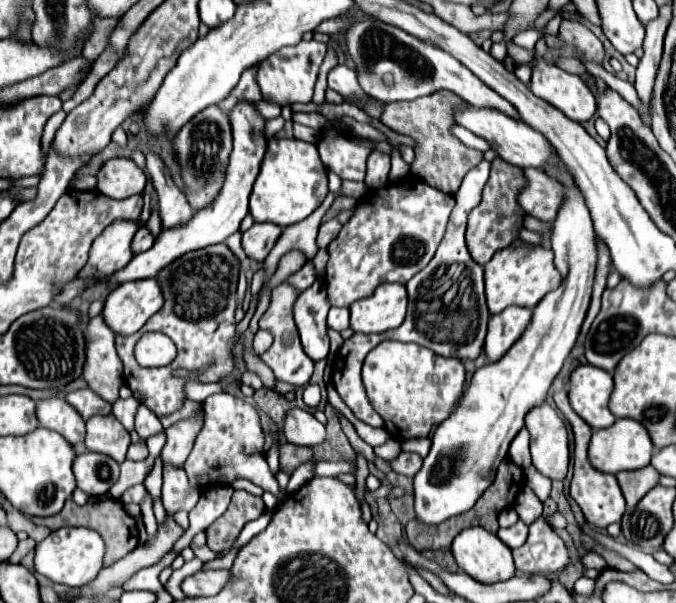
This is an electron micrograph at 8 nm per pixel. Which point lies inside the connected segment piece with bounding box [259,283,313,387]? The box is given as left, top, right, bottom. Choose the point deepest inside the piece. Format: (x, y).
(286, 358)

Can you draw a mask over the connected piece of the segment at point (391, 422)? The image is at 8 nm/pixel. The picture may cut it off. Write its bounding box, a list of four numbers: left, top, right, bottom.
[363,341,465,441]

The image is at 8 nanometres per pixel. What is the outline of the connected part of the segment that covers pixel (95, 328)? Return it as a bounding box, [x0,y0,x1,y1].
[83,315,123,403]

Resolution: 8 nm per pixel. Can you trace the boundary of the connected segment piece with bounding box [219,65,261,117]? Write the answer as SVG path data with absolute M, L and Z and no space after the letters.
M257 65L251 67L251 69L247 69L243 73L239 85L219 103L219 109L225 113L225 117L229 117L231 111L233 111L233 107L239 105L241 101L245 101L245 103L257 103L261 99L261 93L259 93L257 81L255 81L255 69L257 69Z

